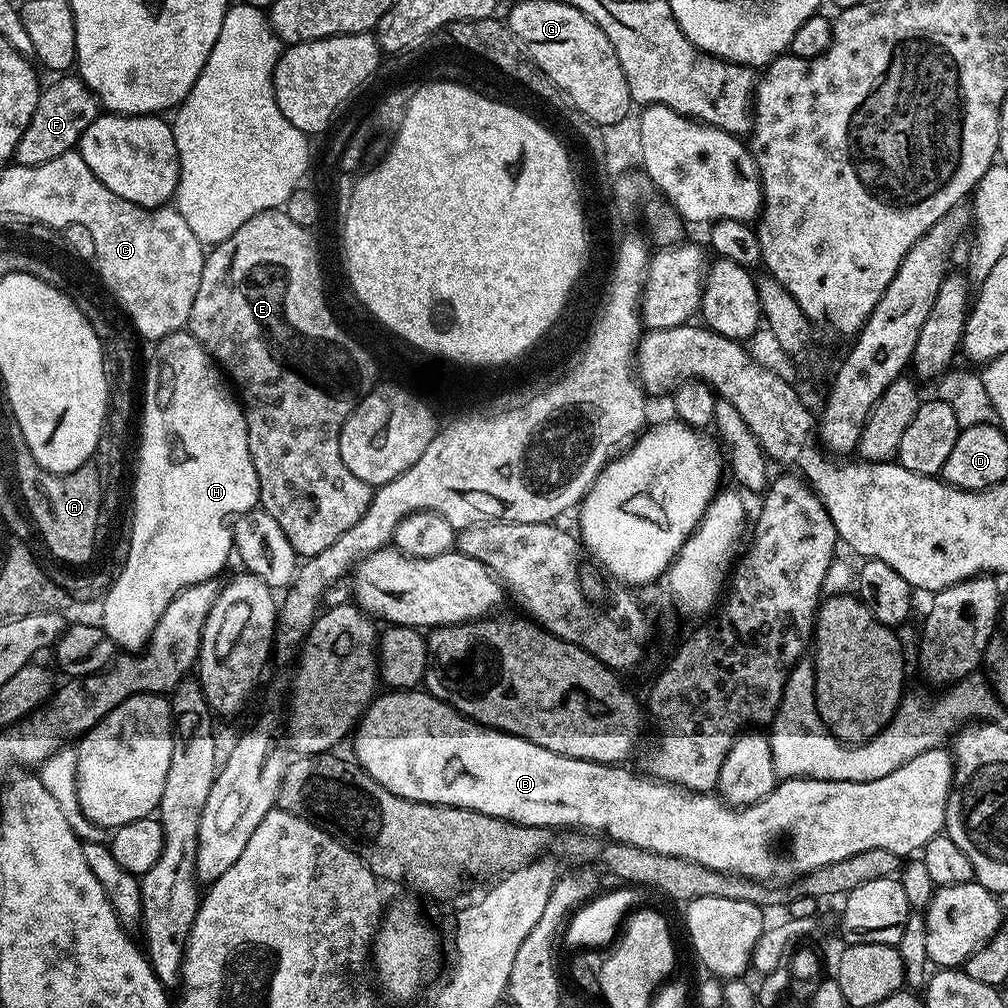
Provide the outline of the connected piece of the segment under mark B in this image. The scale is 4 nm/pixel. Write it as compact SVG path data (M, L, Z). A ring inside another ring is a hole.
M388 690L377 695L369 704L364 715L360 717L352 740L352 752L355 763L359 764L365 772L374 778L390 794L398 794L398 798L410 798L414 802L426 802L427 804L445 804L451 808L469 808L478 814L493 816L499 820L508 820L512 824L522 824L525 828L551 828L553 830L587 830L592 834L603 834L609 841L617 844L633 844L647 852L673 856L674 858L686 859L690 862L698 862L710 870L729 872L731 876L745 876L751 880L757 880L760 884L771 884L773 886L788 886L793 882L803 881L806 874L814 870L822 870L822 866L830 866L834 862L842 862L842 858L850 858L850 854L862 854L862 850L890 850L890 854L898 854L901 858L908 858L911 852L919 853L928 845L935 836L944 832L944 819L946 818L946 806L950 794L954 790L952 773L954 771L954 757L947 747L931 748L918 758L910 758L898 770L886 774L886 778L878 778L874 782L834 782L833 780L797 780L781 779L773 792L766 794L756 804L745 804L743 806L729 806L720 799L719 795L707 792L689 792L687 788L680 788L676 784L668 784L665 780L655 779L639 771L631 772L628 766L618 764L599 764L582 758L566 758L562 754L554 754L554 750L546 750L546 746L538 746L526 738L512 736L508 732L499 732L497 728L488 728L485 724L477 724L476 721L468 719L456 708L451 708L446 702L442 702L437 696L431 696L426 690L393 691Z

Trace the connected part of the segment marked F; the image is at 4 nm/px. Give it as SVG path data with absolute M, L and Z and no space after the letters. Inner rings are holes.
M64 74L52 85L45 87L38 98L38 106L22 134L14 157L22 166L42 166L62 154L73 151L79 145L82 134L90 122L101 115L102 105L83 80L76 74Z

